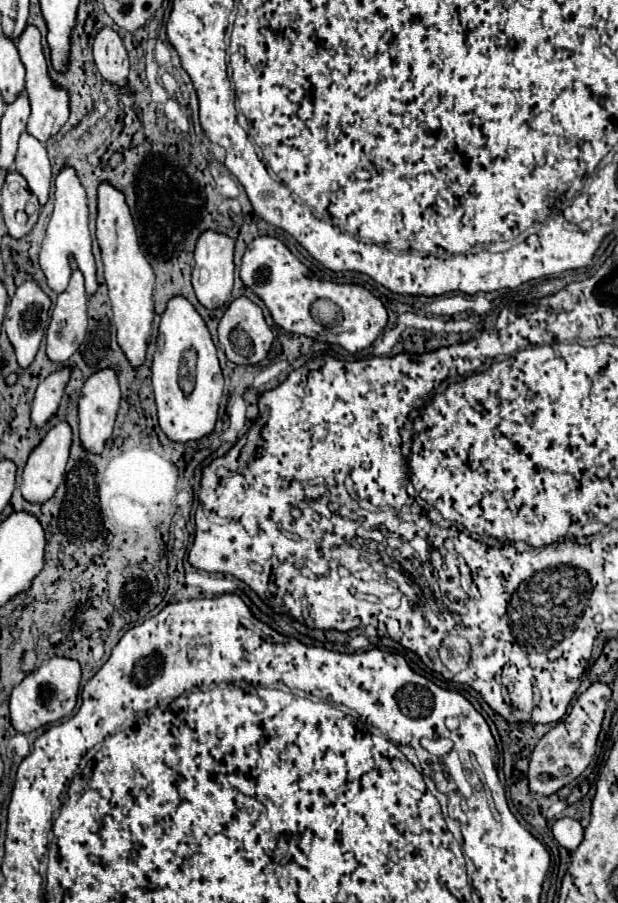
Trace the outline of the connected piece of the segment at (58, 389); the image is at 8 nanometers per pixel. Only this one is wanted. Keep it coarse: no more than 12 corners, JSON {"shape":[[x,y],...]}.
{"shape":[[63,368],[39,384],[31,424],[43,428],[57,412],[71,370]]}

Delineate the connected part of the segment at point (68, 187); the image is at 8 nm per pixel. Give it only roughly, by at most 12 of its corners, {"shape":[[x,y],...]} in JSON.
{"shape":[[73,168],[55,180],[55,210],[39,250],[53,292],[71,278],[69,258],[97,292],[85,188]]}

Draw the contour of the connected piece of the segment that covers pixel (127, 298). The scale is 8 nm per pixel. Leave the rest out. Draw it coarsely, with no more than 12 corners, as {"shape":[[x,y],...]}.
{"shape":[[99,186],[97,240],[131,366],[145,362],[155,274],[123,192]]}

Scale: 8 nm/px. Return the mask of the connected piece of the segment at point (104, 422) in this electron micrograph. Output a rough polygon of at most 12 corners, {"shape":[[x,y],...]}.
{"shape":[[113,370],[95,372],[79,396],[79,442],[101,454],[119,410]]}

